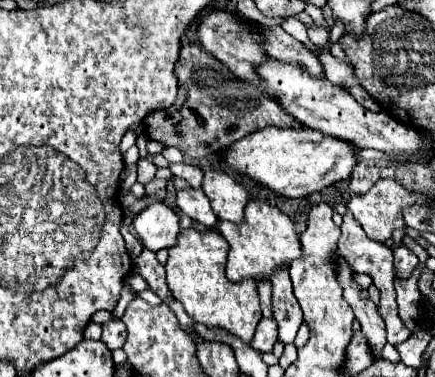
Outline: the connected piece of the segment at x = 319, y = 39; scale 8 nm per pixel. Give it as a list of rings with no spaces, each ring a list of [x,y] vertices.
[[[313,25],[313,27],[309,27],[307,31],[309,31],[309,39],[311,39],[315,45],[327,45],[327,35],[329,35],[327,29],[323,29],[323,27],[319,27],[319,25]]]

